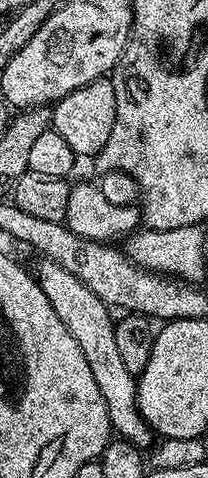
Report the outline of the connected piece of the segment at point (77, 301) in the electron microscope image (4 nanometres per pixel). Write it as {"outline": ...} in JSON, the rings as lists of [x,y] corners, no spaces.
{"outline":[[[46,259],[33,269],[41,291],[45,291],[45,299],[57,311],[57,319],[65,323],[69,335],[77,339],[77,347],[81,347],[85,360],[89,362],[89,371],[93,371],[93,380],[101,390],[101,399],[105,399],[105,411],[109,411],[111,428],[122,440],[136,445],[140,451],[152,448],[153,430],[146,419],[139,414],[139,394],[137,377],[125,367],[121,355],[117,352],[115,338],[115,321],[111,317],[112,310],[102,302],[76,275],[61,267],[60,264]]]}

